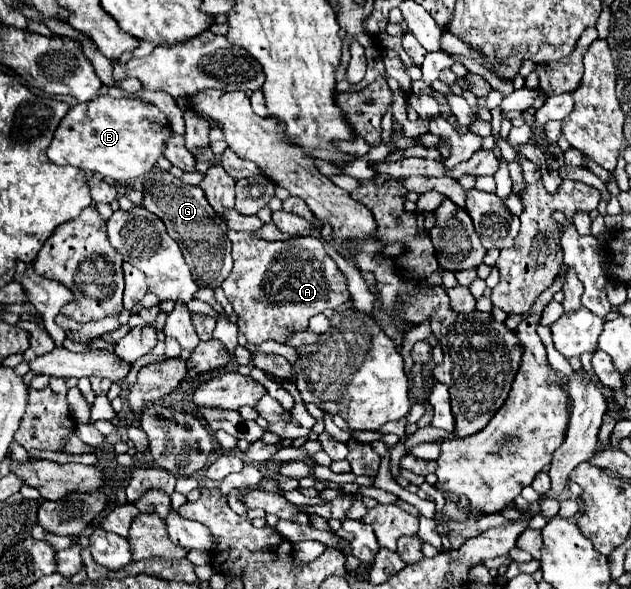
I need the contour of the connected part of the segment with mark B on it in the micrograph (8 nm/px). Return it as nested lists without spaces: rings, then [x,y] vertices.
[[[99,95],[89,103],[77,103],[69,109],[55,131],[47,157],[55,165],[73,165],[87,173],[99,173],[105,179],[131,183],[157,165],[171,137],[173,131],[165,115],[157,113],[155,105],[137,99]]]

